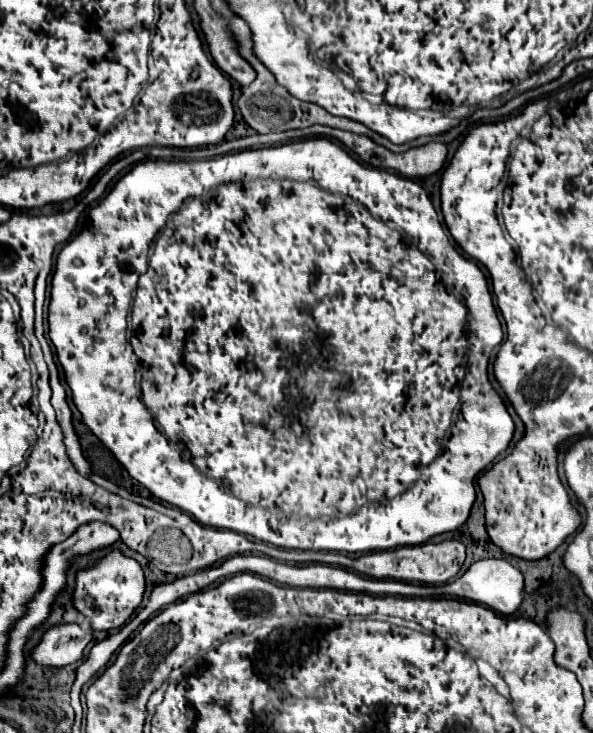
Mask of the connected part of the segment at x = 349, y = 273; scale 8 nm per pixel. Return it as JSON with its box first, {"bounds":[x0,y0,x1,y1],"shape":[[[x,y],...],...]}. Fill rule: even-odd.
{"bounds":[48,137,514,553],"shape":[[[310,137],[310,139],[302,139],[302,141],[294,141],[294,143],[286,143],[286,145],[280,145],[280,147],[262,147],[262,149],[248,149],[248,151],[238,151],[221,155],[211,159],[202,159],[194,161],[142,161],[138,165],[132,167],[130,173],[126,173],[116,185],[114,189],[100,201],[98,207],[94,207],[90,211],[90,225],[78,233],[72,241],[68,241],[58,259],[56,259],[56,273],[52,277],[52,291],[50,291],[50,315],[48,315],[48,323],[50,323],[50,339],[56,347],[56,353],[58,353],[58,359],[64,367],[64,373],[66,373],[66,383],[70,385],[72,389],[72,399],[74,399],[74,405],[78,407],[78,411],[82,413],[84,417],[84,423],[90,427],[90,431],[114,453],[114,457],[126,467],[126,471],[130,473],[130,477],[134,477],[138,483],[142,483],[154,497],[170,503],[170,505],[176,505],[178,509],[184,509],[188,511],[198,523],[202,525],[208,525],[208,527],[216,527],[216,529],[232,529],[236,533],[244,533],[244,535],[250,535],[258,541],[264,541],[264,543],[270,543],[270,545],[276,545],[276,547],[282,547],[282,549],[312,549],[312,551],[344,551],[344,553],[364,553],[364,551],[386,551],[386,549],[394,549],[394,547],[402,547],[402,545],[420,545],[420,543],[426,543],[430,537],[434,535],[440,535],[440,533],[446,533],[446,531],[454,531],[458,529],[466,519],[468,519],[468,513],[470,513],[470,507],[476,499],[476,493],[474,493],[474,479],[476,475],[490,467],[492,461],[502,453],[506,451],[510,439],[512,439],[512,433],[514,433],[514,421],[510,417],[510,413],[506,411],[506,405],[504,401],[500,399],[500,395],[492,389],[490,381],[488,381],[488,373],[486,373],[486,367],[488,367],[488,357],[490,357],[490,351],[492,347],[500,345],[502,341],[502,327],[500,327],[500,321],[498,321],[498,315],[496,315],[496,309],[492,305],[492,295],[488,291],[488,283],[486,283],[486,277],[484,273],[480,271],[480,267],[476,265],[476,261],[460,255],[456,251],[456,247],[452,247],[448,235],[444,233],[440,221],[438,221],[438,215],[432,207],[432,201],[428,199],[426,191],[416,185],[414,181],[406,179],[406,177],[400,177],[398,173],[390,173],[390,171],[380,171],[380,169],[370,169],[370,167],[364,167],[360,165],[356,159],[352,159],[342,147],[338,147],[336,143],[324,139],[324,137]],[[240,177],[276,177],[274,179],[242,179]],[[128,303],[132,303],[132,339],[126,339],[126,329],[128,329]],[[106,317],[118,317],[116,321],[124,323],[124,325],[116,325],[116,323],[108,323]],[[290,389],[296,389],[296,395],[290,393]],[[302,391],[310,391],[314,393],[314,403],[310,403],[308,399],[304,401],[302,399]],[[300,417],[306,417],[306,423],[304,425],[292,425],[292,423],[298,423]]]}

